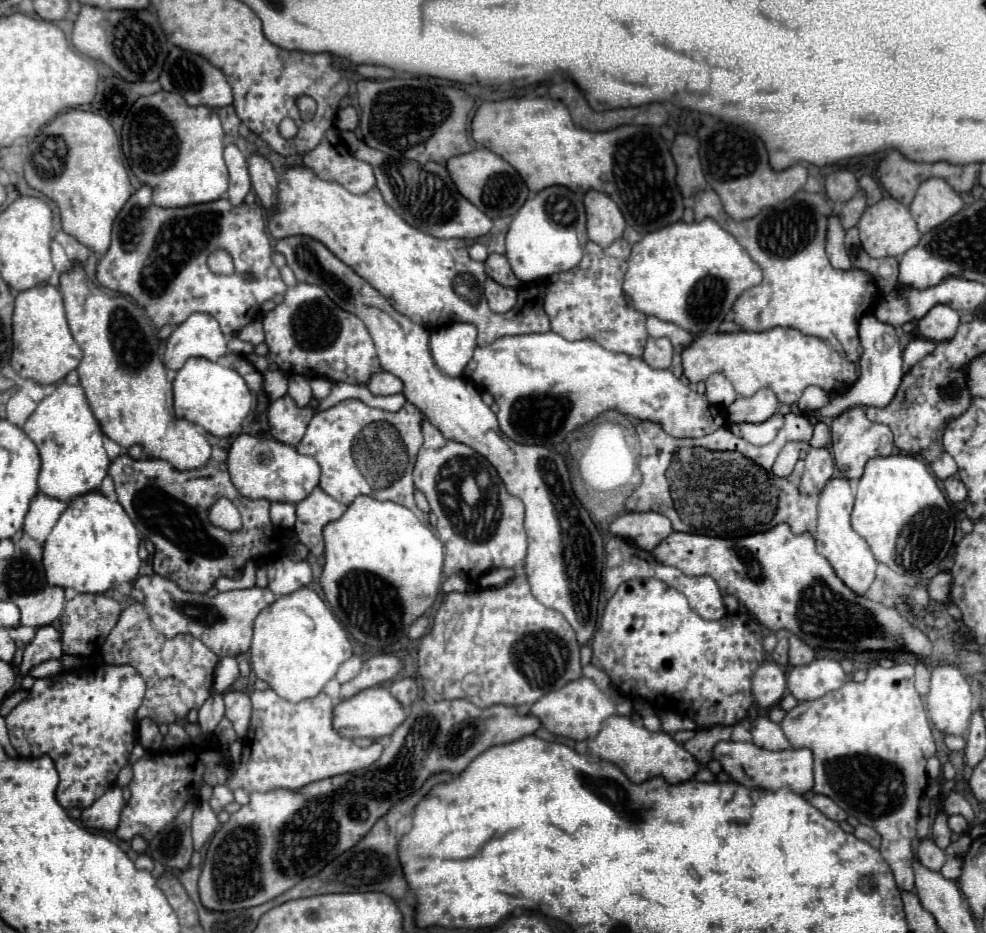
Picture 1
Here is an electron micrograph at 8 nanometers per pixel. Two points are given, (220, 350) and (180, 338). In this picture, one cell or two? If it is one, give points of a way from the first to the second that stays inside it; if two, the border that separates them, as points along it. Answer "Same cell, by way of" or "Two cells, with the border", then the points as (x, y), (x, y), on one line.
Same cell, by way of (190, 339)

